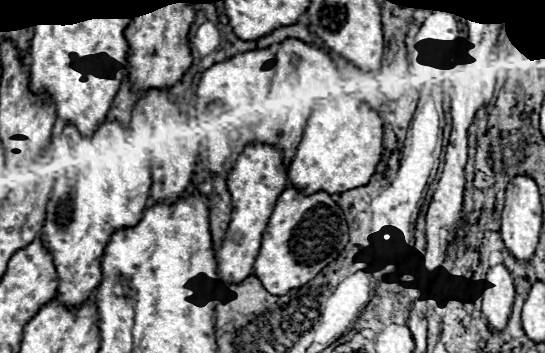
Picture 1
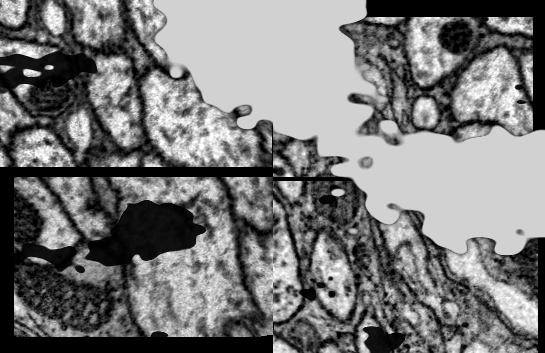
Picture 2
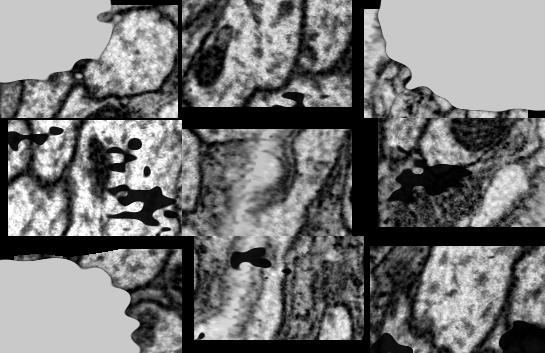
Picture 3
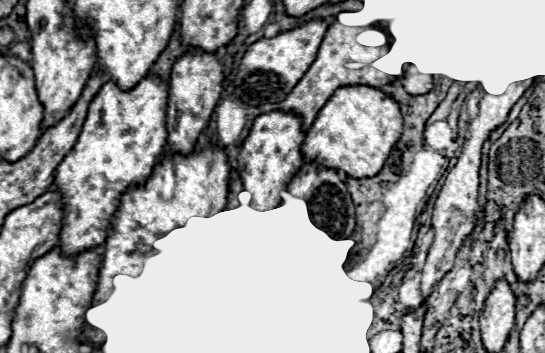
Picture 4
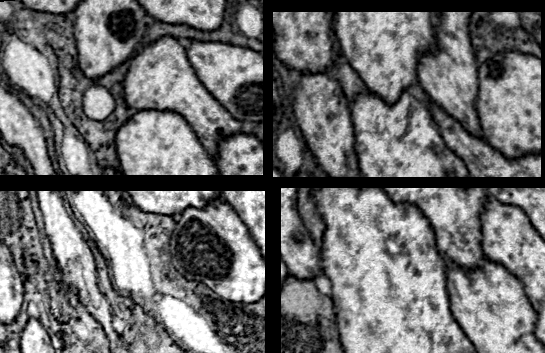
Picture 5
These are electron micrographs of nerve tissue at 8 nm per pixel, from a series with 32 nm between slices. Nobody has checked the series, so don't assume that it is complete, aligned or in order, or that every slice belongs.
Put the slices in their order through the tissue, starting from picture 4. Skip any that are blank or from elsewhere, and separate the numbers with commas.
4, 2, 5, 1, 3

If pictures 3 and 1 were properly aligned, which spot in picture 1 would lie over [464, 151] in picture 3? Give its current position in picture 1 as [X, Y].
[301, 270]

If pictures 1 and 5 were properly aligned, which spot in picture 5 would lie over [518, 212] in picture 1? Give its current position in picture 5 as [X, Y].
[1, 269]

